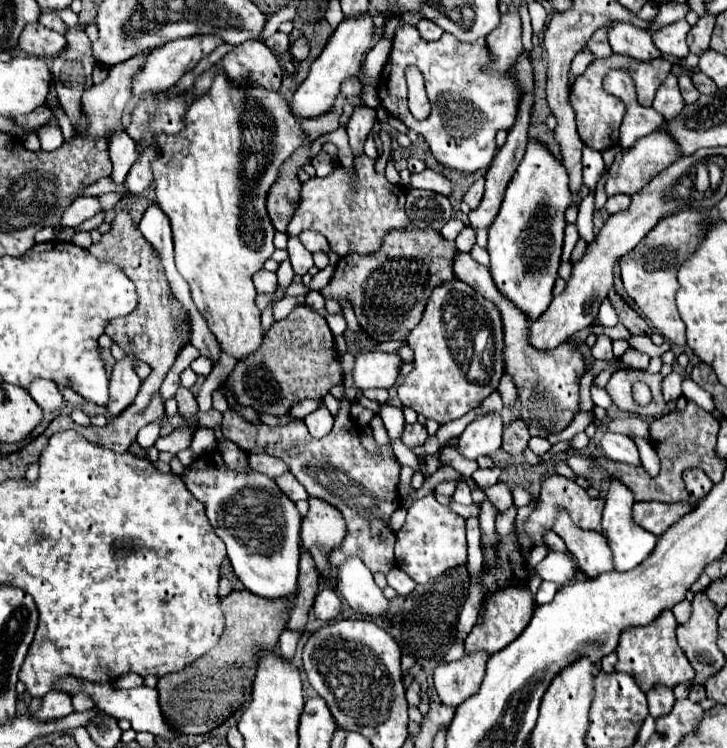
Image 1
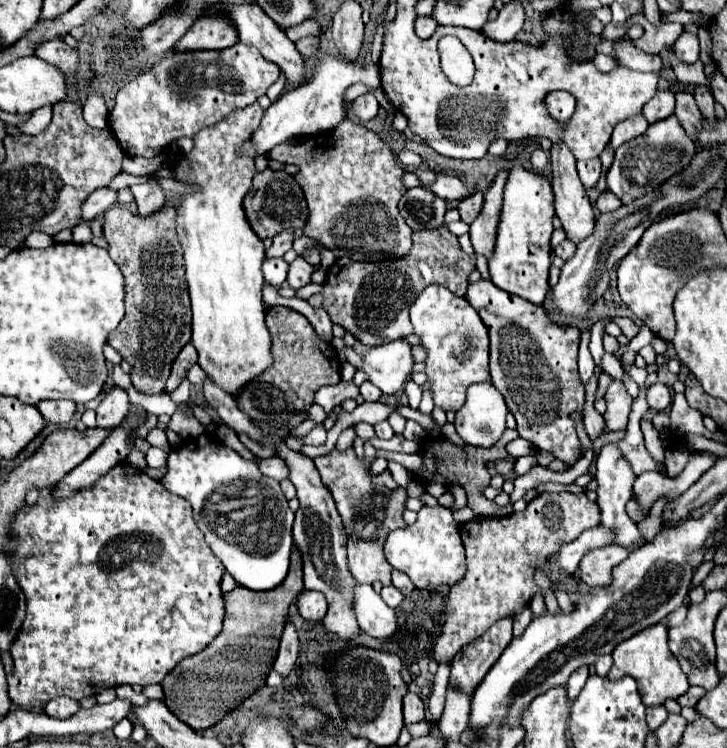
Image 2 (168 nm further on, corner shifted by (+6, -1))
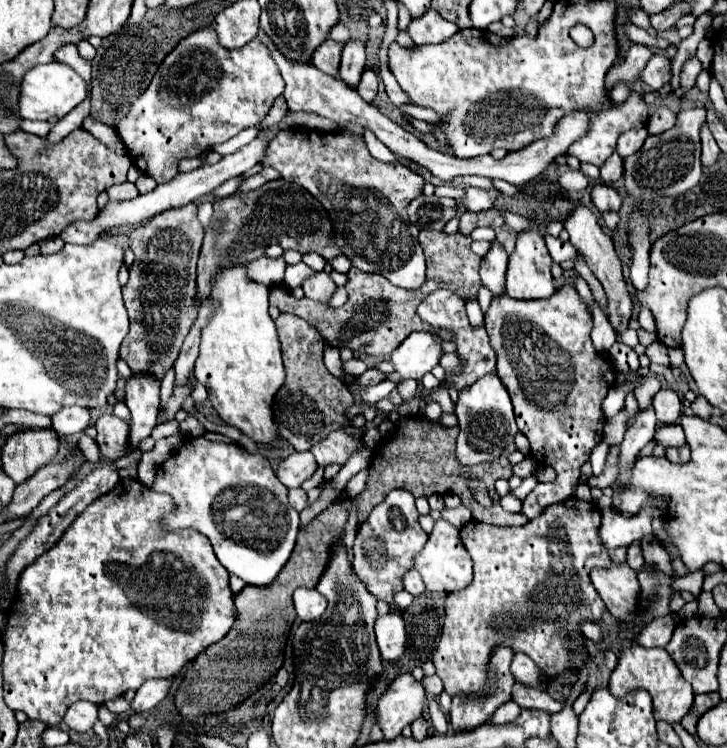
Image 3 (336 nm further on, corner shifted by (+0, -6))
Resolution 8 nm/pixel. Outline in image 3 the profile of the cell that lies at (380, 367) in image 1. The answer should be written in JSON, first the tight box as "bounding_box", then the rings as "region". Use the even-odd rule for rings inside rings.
{"bounding_box":[391,332,441,380],"region":[[[413,332],[391,354],[391,362],[403,378],[421,380],[423,374],[431,372],[439,364],[441,356],[441,344],[431,332]]]}

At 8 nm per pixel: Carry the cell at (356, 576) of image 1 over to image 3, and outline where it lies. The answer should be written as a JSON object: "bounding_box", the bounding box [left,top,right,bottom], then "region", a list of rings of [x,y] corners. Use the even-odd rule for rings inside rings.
{"bounding_box":[375,614,407,662],"region":[[[397,614],[379,616],[375,622],[375,634],[377,634],[377,644],[383,660],[397,662],[407,648],[403,618]]]}

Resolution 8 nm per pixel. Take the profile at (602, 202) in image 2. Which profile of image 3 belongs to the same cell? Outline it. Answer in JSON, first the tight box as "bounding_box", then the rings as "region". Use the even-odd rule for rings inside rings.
{"bounding_box":[591,184,621,212],"region":[[[597,184],[591,192],[593,196],[593,204],[597,206],[599,212],[607,212],[607,210],[619,210],[621,208],[621,196],[615,188],[605,186],[605,184]]]}

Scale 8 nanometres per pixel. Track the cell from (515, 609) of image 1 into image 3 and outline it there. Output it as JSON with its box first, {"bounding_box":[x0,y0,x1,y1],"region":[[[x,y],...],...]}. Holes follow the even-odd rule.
{"bounding_box":[449,646,513,732],"region":[[[497,646],[493,650],[491,662],[489,662],[489,680],[491,680],[489,688],[485,688],[481,694],[457,694],[457,696],[453,696],[453,706],[449,712],[453,732],[467,732],[467,730],[475,730],[481,724],[487,724],[489,718],[493,716],[493,712],[501,704],[511,700],[511,688],[513,688],[513,674],[509,670],[511,658],[513,658],[511,650],[507,650],[505,646]]]}

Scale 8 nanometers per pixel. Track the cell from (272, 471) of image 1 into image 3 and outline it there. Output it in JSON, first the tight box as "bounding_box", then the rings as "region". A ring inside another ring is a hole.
{"bounding_box":[277,452,317,488],"region":[[[293,452],[279,464],[277,478],[287,488],[299,488],[307,478],[315,474],[315,470],[317,470],[317,464],[311,452]]]}

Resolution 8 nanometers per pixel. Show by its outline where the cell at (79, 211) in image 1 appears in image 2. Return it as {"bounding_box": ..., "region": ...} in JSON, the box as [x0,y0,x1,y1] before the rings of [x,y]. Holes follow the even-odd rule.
{"bounding_box":[81,187,117,221],"region":[[[101,187],[101,189],[93,191],[93,193],[83,201],[83,205],[81,205],[81,217],[83,217],[85,221],[89,221],[89,219],[95,219],[97,215],[105,213],[111,205],[117,203],[115,195],[117,195],[117,193],[115,193],[113,189],[109,189],[109,187]]]}

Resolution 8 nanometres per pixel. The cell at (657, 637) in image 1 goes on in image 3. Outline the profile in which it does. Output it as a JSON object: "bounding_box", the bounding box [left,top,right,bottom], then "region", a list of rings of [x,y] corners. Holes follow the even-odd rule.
{"bounding_box":[609,644,693,724],"region":[[[633,644],[629,650],[621,654],[621,660],[617,668],[611,674],[609,680],[609,692],[617,698],[629,694],[631,690],[647,690],[653,698],[653,714],[657,720],[665,720],[669,724],[681,722],[681,718],[691,710],[693,706],[693,690],[689,682],[679,674],[679,668],[671,660],[665,648],[643,648],[639,644]]]}

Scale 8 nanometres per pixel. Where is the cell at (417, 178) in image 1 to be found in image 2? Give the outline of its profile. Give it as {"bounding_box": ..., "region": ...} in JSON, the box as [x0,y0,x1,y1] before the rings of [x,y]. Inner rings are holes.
{"bounding_box":[421,173,469,201],"region":[[[437,173],[437,181],[433,181],[433,183],[421,183],[421,187],[429,189],[431,193],[435,193],[437,197],[441,197],[445,201],[463,199],[463,197],[469,195],[469,191],[465,189],[465,185],[463,185],[463,181],[459,177],[445,175],[445,173]]]}

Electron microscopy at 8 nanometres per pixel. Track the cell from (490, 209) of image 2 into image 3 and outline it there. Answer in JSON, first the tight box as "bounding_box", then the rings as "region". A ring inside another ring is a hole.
{"bounding_box":[481,242,507,298],"region":[[[493,242],[493,248],[483,256],[481,262],[481,286],[491,290],[493,298],[505,294],[503,290],[505,270],[507,270],[507,252],[497,242]]]}

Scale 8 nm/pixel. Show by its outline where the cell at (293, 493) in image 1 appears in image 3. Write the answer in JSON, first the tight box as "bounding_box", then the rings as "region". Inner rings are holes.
{"bounding_box":[289,488,307,512],"region":[[[293,488],[293,490],[289,490],[289,504],[291,504],[297,512],[301,512],[303,508],[307,508],[307,494],[305,494],[305,490],[303,490],[303,488]]]}

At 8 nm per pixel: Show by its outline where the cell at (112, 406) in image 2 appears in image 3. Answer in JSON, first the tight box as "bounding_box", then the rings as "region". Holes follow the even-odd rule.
{"bounding_box":[97,414,127,458],"region":[[[103,414],[97,422],[97,444],[99,452],[103,458],[123,458],[127,454],[127,424],[113,416],[113,414]]]}

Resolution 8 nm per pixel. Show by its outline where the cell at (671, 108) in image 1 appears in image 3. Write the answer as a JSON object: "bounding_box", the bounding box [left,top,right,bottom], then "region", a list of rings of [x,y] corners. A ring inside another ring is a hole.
{"bounding_box":[647,108,677,134],"region":[[[669,108],[655,110],[655,114],[649,118],[649,124],[647,124],[649,134],[663,134],[663,132],[667,132],[675,124],[675,116],[677,114],[671,112]]]}

